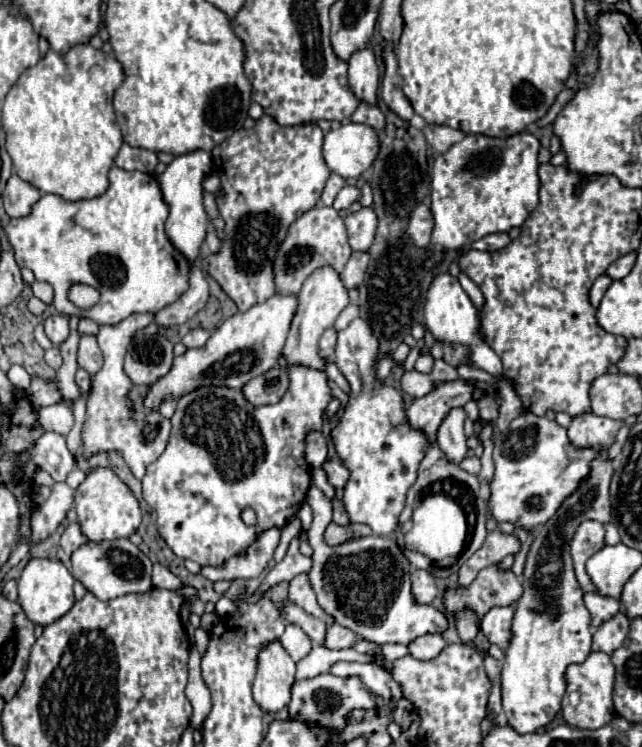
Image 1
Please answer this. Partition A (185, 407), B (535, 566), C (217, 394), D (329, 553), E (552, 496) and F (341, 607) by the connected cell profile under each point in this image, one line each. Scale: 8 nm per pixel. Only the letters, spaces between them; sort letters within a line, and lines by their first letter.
A C
B
D F
E

